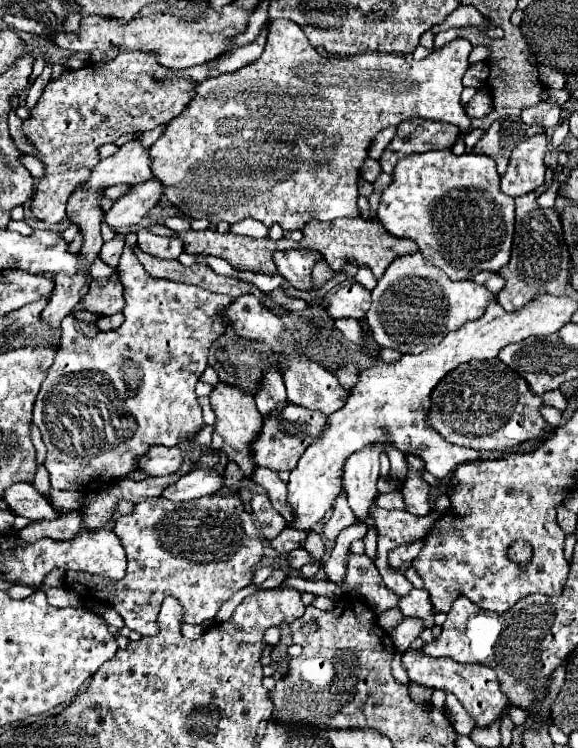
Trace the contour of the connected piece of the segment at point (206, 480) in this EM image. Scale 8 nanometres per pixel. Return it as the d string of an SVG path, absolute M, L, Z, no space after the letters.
M194 469L184 477L180 477L176 483L168 485L162 491L162 497L182 503L204 495L214 495L222 487L224 487L224 473L208 473L202 469Z

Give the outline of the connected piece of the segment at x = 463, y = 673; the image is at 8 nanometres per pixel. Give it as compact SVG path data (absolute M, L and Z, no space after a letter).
M408 649L402 657L404 667L410 665L410 679L416 683L422 683L426 687L432 689L444 689L450 691L458 697L458 701L462 703L462 707L468 711L468 715L474 719L476 727L484 729L488 725L492 725L496 719L502 717L502 713L508 707L508 699L506 693L502 693L500 689L500 681L494 673L494 669L490 669L488 665L474 665L474 663L458 663L450 657L424 657L420 651Z

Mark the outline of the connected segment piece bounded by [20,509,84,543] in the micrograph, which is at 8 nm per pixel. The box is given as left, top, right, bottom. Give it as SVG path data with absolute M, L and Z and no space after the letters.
M70 509L66 513L60 513L54 521L34 521L28 527L20 531L20 537L28 543L38 541L42 537L52 537L56 541L72 539L82 529L84 515L80 509Z

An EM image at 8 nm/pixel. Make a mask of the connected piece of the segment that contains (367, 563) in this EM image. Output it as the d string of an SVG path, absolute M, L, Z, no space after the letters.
M350 555L344 593L350 597L360 597L376 615L388 607L398 607L400 603L400 595L384 585L378 567L368 559L368 555Z

